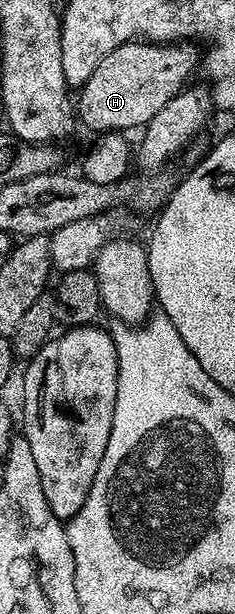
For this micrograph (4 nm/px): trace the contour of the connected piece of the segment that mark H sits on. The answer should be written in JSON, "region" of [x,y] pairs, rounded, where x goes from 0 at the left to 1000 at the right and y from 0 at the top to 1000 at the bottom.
{"region":[[[574,67],[477,80],[477,86],[460,86],[460,93],[443,93],[443,99],[426,99],[426,106],[409,106],[409,112],[391,112],[391,125],[374,125],[374,132],[353,135],[328,150],[323,187],[345,205],[353,200],[374,212],[417,213],[400,217],[472,213],[536,217],[549,215],[549,207],[617,208],[621,200],[647,197],[647,191],[664,191],[664,184],[681,184],[681,178],[698,178],[698,171],[715,171],[715,164],[732,164],[732,158],[749,158],[762,148],[796,140],[791,127],[821,119],[826,107],[838,103],[847,107],[851,103],[851,83],[838,80],[847,81],[809,67],[753,70]]]}

